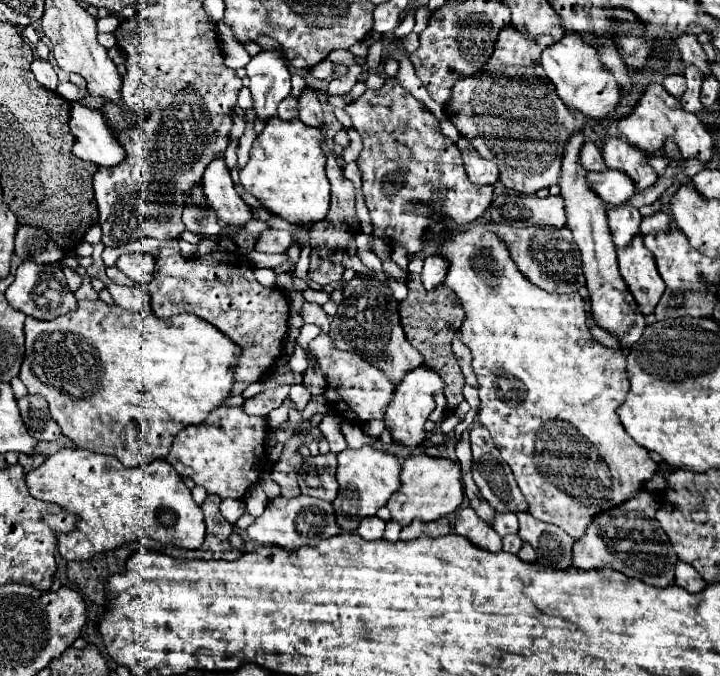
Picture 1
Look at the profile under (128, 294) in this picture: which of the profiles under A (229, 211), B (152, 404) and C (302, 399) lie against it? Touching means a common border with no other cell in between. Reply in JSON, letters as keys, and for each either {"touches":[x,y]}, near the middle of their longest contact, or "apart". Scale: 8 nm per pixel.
{"A":"apart","B":{"touches":[130,309]},"C":"apart"}

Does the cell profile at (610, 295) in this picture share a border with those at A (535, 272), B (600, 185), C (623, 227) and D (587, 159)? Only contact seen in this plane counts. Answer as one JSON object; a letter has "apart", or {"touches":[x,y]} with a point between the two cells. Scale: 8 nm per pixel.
{"A":{"touches":[579,253]},"B":{"touches":[594,190]},"C":{"touches":[610,227]},"D":{"touches":[579,158]}}

